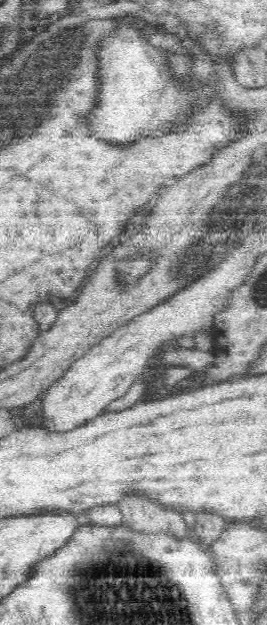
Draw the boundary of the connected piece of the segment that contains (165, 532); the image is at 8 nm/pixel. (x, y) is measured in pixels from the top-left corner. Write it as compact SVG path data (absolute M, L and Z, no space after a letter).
M129 498L125 502L117 504L124 519L124 526L129 531L143 535L165 536L171 539L186 540L189 530L185 530L185 522L179 514L173 514L171 510L161 510L154 502Z

